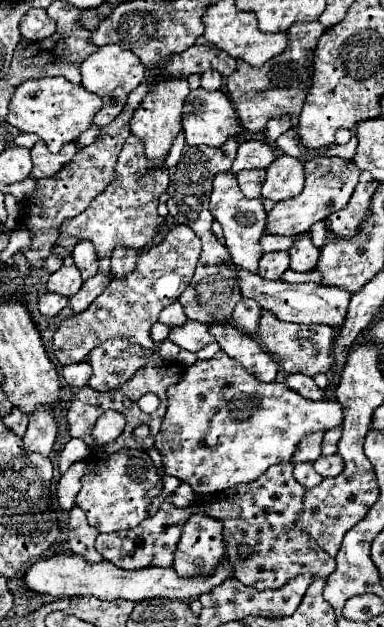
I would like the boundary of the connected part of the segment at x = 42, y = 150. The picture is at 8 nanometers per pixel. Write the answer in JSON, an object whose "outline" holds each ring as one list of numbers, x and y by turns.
{"outline":[[40,140,32,150,30,150,30,156,32,156,32,172,30,172,30,178,38,180,38,178,48,178,50,174,56,174,66,162,70,162,70,158,74,158,74,154,78,152,78,144,70,142,66,144,58,154,52,154,48,150,48,146]]}

